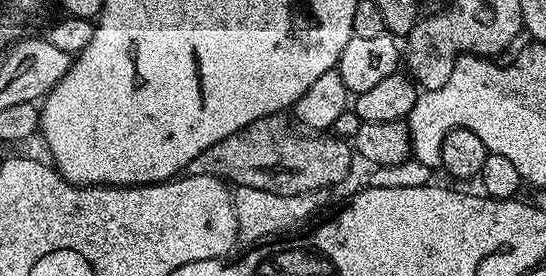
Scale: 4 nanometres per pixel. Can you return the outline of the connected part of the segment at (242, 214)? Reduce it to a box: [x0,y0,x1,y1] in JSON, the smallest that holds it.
[232,151,436,244]

